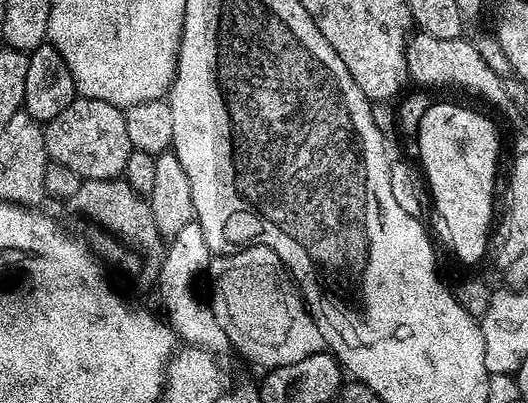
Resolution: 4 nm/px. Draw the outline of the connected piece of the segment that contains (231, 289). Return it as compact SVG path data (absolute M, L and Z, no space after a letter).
M249 245L233 253L212 256L209 273L215 276L209 304L234 352L270 371L324 352L319 325L303 300L283 260L269 247Z

